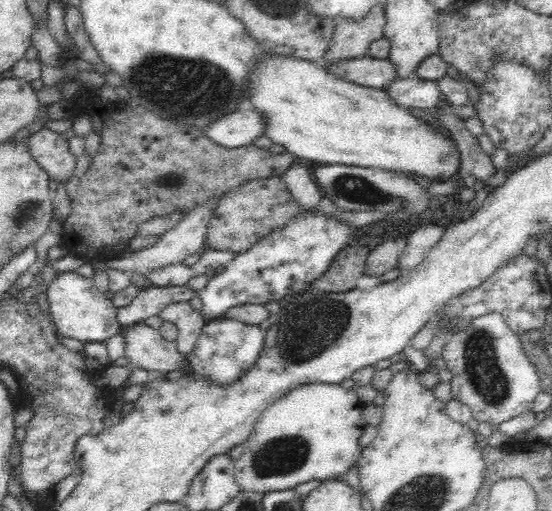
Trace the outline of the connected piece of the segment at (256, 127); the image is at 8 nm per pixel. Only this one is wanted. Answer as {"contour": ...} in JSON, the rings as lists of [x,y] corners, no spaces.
{"contour":[[[241,109],[202,127],[205,136],[225,148],[250,145],[263,132],[263,117],[257,109]]]}

